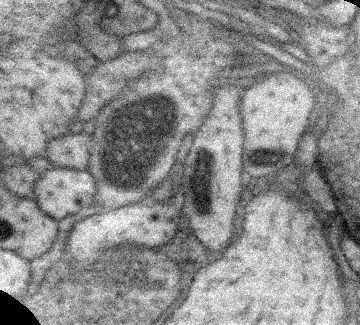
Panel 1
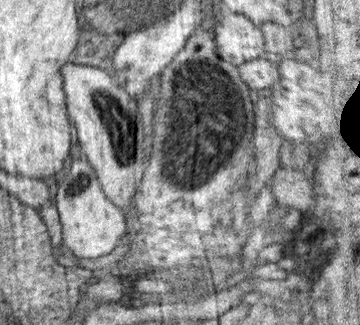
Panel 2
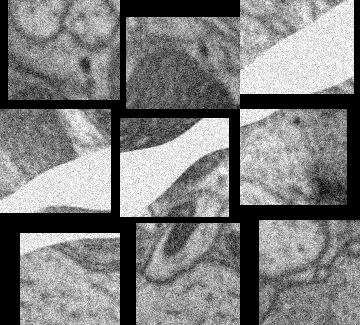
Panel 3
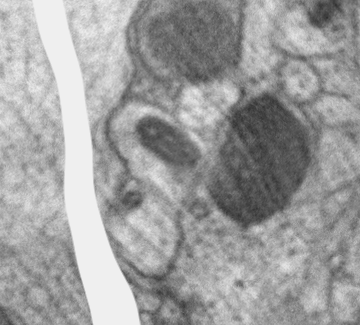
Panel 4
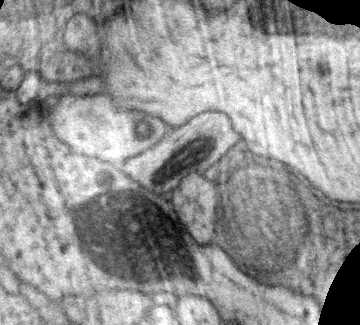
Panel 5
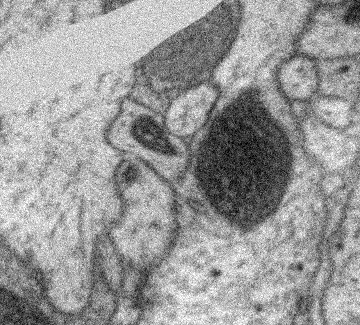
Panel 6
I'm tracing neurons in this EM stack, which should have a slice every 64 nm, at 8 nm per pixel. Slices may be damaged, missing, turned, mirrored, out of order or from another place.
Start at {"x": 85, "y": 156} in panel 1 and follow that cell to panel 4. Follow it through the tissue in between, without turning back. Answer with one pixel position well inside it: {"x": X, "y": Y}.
{"x": 332, "y": 109}

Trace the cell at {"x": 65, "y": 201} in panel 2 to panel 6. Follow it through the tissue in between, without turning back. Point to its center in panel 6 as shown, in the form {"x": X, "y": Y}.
{"x": 146, "y": 198}

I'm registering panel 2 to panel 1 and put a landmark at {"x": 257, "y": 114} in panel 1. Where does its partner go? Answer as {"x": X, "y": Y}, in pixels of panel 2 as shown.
{"x": 102, "y": 220}

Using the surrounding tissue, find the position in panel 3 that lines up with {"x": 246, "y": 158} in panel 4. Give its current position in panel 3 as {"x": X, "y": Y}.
{"x": 155, "y": 135}

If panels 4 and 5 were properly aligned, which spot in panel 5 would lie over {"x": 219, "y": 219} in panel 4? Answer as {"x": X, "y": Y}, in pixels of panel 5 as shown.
{"x": 88, "y": 190}

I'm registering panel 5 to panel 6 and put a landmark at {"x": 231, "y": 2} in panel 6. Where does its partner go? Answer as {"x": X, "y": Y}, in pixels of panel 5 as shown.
{"x": 278, "y": 283}

